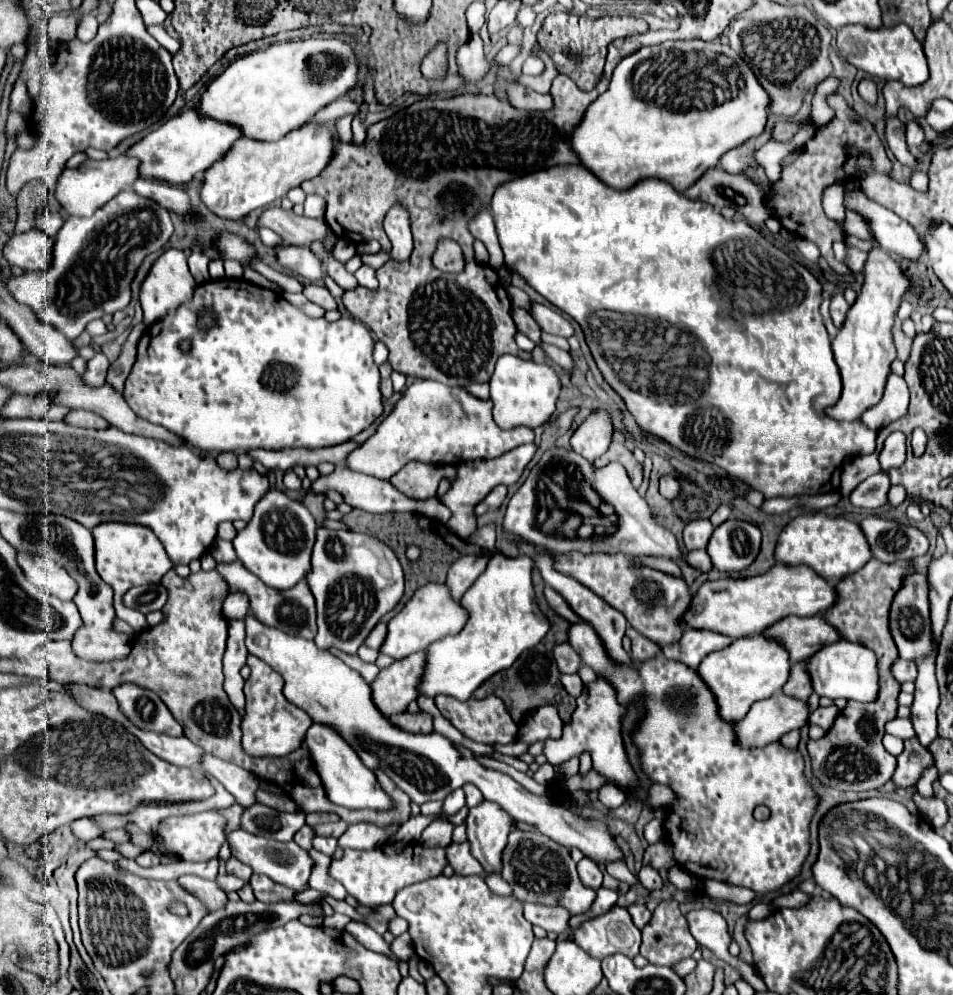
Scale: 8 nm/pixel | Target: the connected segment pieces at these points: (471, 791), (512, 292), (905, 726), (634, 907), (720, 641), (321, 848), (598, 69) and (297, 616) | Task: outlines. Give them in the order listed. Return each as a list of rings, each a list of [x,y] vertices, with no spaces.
[[[466,784],[464,786],[464,792],[466,792],[466,806],[468,808],[474,808],[478,806],[480,802],[484,802],[484,796],[478,792],[478,788],[474,784]]]
[[[508,288],[508,296],[510,296],[510,300],[512,300],[512,304],[514,306],[518,306],[518,308],[524,308],[524,310],[530,310],[530,304],[532,304],[532,300],[530,300],[530,296],[526,294],[526,292],[522,292],[520,288]]]
[[[894,718],[886,724],[885,731],[903,740],[909,739],[915,735],[910,718]]]
[[[630,904],[628,912],[630,912],[630,916],[638,928],[644,928],[652,918],[652,912],[644,904]]]
[[[686,628],[682,638],[676,644],[664,646],[662,652],[670,660],[680,660],[690,668],[698,668],[702,658],[708,656],[714,650],[730,646],[732,640],[724,634],[716,634],[712,630],[696,630],[696,628]]]
[[[314,836],[312,846],[314,846],[318,852],[324,852],[324,854],[332,856],[332,854],[336,852],[338,840],[336,840],[336,838],[326,838],[326,836]]]
[[[560,14],[556,22],[552,18],[546,20],[544,28],[538,32],[538,42],[540,46],[552,56],[556,68],[560,74],[568,74],[580,90],[592,90],[604,70],[606,54],[608,54],[608,44],[614,42],[616,38],[628,38],[634,34],[642,34],[648,30],[648,24],[640,18],[630,18],[630,16],[612,16],[612,18],[598,18],[590,20],[586,16],[574,16],[574,14]]]
[[[240,560],[236,562],[222,562],[216,566],[216,570],[220,572],[220,576],[226,580],[228,584],[228,592],[242,592],[248,596],[250,602],[250,616],[254,616],[256,620],[260,620],[264,626],[282,630],[284,634],[290,636],[300,636],[300,638],[308,638],[314,640],[316,636],[316,606],[314,606],[314,596],[306,584],[306,580],[300,580],[300,584],[296,584],[290,590],[276,590],[276,588],[268,588],[264,582],[256,580],[256,576],[252,576],[252,572],[248,572],[244,568],[244,564],[240,564]]]

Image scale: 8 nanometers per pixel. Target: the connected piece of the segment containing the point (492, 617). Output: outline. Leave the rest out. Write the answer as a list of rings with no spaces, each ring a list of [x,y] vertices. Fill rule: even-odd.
[[[494,523],[478,528],[469,538],[469,543],[494,551],[488,568],[480,578],[470,586],[462,596],[462,606],[470,612],[470,618],[460,634],[446,636],[428,648],[424,680],[420,682],[420,694],[436,696],[448,694],[458,700],[468,700],[470,694],[492,674],[510,668],[518,656],[536,646],[546,632],[550,622],[546,614],[538,608],[534,586],[532,586],[532,568],[534,560],[530,556],[506,558],[496,551],[496,530]]]

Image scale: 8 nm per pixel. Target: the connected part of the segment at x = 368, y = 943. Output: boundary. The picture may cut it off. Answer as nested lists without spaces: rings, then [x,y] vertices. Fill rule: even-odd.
[[[348,922],[346,930],[348,930],[348,932],[350,932],[350,934],[352,934],[364,948],[370,948],[372,951],[385,954],[396,963],[401,961],[393,955],[389,944],[383,939],[382,935],[374,932],[370,926],[360,924],[360,922]]]

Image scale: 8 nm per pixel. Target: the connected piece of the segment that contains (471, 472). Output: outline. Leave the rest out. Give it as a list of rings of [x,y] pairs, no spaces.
[[[524,444],[520,448],[514,448],[512,452],[506,452],[504,456],[492,458],[492,460],[472,460],[472,462],[458,464],[456,480],[452,482],[452,486],[448,488],[448,492],[444,496],[438,496],[438,500],[452,511],[452,517],[447,522],[447,528],[456,536],[460,536],[462,540],[468,540],[468,536],[476,530],[476,520],[472,518],[472,508],[478,502],[482,502],[496,484],[510,486],[510,484],[518,482],[522,470],[532,460],[534,452],[536,452],[534,444]]]

